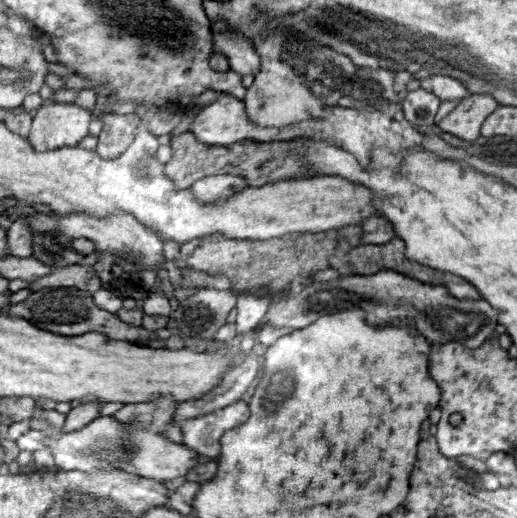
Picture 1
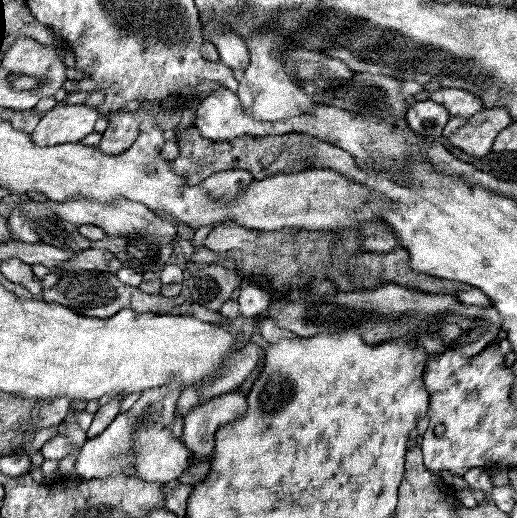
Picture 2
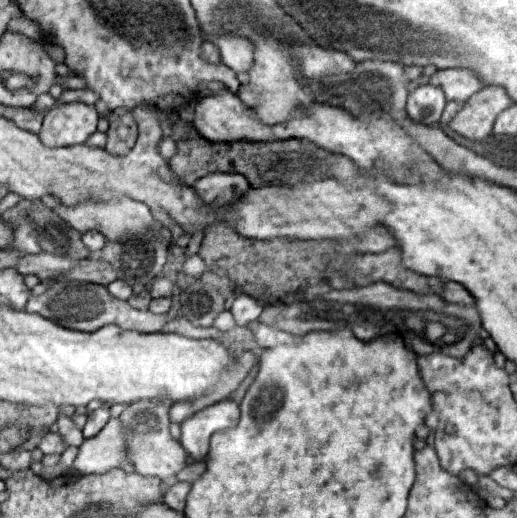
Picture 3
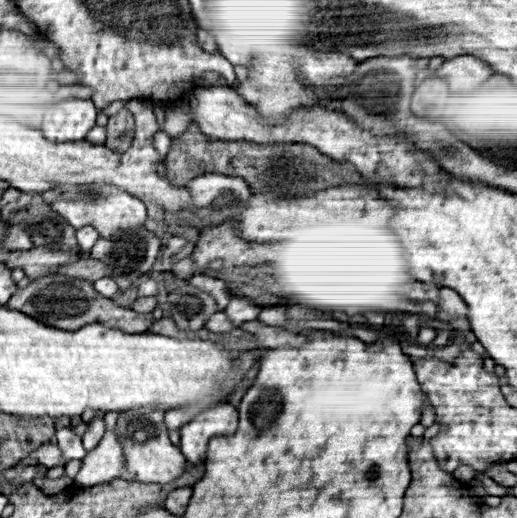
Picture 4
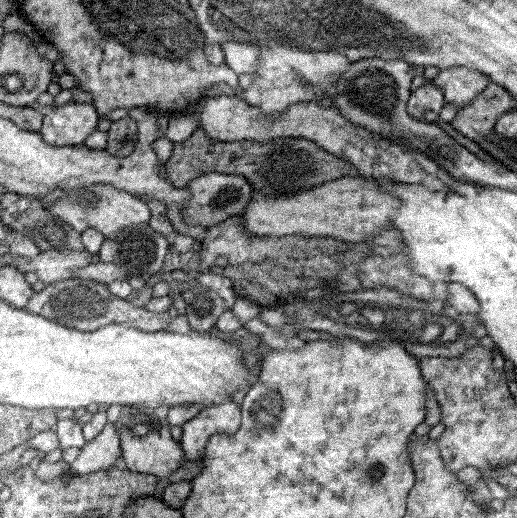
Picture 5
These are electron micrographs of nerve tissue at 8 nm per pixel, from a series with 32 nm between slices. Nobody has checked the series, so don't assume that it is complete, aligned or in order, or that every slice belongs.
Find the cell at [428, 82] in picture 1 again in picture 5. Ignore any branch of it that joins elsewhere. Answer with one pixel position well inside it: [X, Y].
[461, 86]

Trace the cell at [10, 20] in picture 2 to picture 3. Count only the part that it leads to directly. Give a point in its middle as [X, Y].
[4, 8]

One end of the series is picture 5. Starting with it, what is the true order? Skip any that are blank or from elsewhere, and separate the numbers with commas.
5, 4, 3, 2, 1

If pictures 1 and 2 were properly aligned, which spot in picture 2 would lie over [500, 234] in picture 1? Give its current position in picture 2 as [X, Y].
[511, 246]

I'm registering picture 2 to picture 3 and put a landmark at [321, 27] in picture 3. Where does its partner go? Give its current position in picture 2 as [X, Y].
[313, 33]

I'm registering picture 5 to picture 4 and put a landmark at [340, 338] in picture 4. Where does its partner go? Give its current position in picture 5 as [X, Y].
[336, 338]

